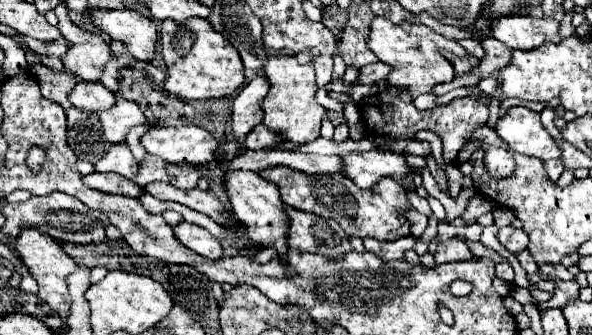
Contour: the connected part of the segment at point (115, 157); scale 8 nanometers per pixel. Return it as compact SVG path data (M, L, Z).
M115 144L105 156L103 160L99 160L95 164L97 172L117 172L125 178L135 178L139 172L139 164L135 162L131 150L127 148L127 144Z

